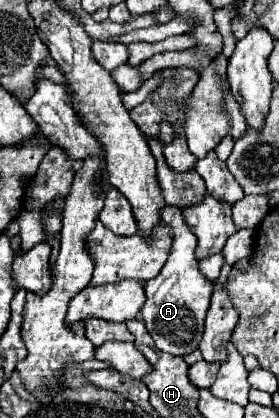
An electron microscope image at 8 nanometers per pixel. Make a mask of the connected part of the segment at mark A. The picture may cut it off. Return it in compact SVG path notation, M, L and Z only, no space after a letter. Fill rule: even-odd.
M165 206L161 210L161 218L173 230L171 254L169 254L165 266L161 268L161 272L155 278L151 278L149 282L145 282L147 302L141 310L141 316L147 326L147 332L151 334L155 346L161 352L167 352L173 356L185 356L185 354L197 350L197 346L201 342L203 322L205 322L205 312L209 308L213 282L207 280L197 266L197 260L195 260L197 238L185 224L183 212L179 208Z

